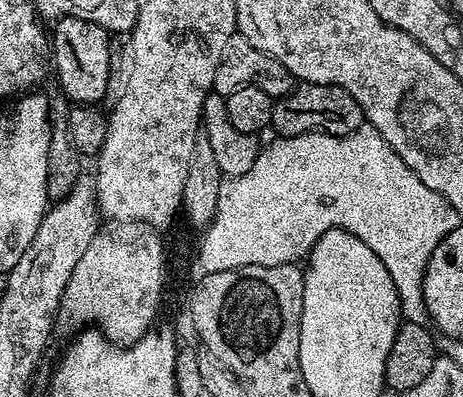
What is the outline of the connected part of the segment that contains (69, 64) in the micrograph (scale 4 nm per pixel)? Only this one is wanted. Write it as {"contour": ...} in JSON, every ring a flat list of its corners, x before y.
{"contour":[[64,17,55,25,58,26,54,29,54,73,62,88,61,96,78,107,97,106,103,100,105,88,108,87,111,34,88,19]]}

